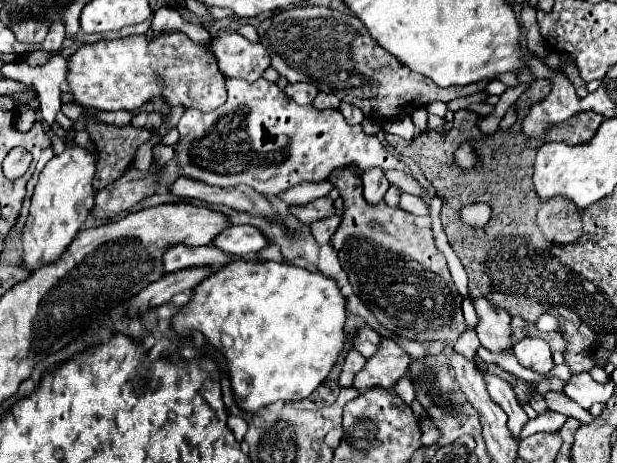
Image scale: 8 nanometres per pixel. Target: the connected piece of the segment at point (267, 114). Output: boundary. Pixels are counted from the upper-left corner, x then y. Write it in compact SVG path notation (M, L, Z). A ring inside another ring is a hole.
M227 78L227 92L229 98L223 106L209 114L201 114L197 110L185 110L181 116L181 136L175 146L155 146L153 148L153 162L149 170L137 170L135 166L129 168L115 184L109 184L107 188L99 190L95 196L95 216L97 220L109 218L115 220L119 214L127 212L131 206L141 202L143 198L155 194L157 190L169 190L171 184L179 176L187 176L193 180L201 180L211 186L237 186L247 184L259 194L275 196L291 186L303 184L303 182L323 182L335 168L351 166L355 164L361 170L379 166L383 170L403 170L409 174L409 168L399 162L393 154L385 150L385 146L375 138L363 132L361 126L349 126L339 110L315 110L311 104L299 106L295 104L275 82L269 82L265 78L259 78L255 82L239 80L239 78Z

